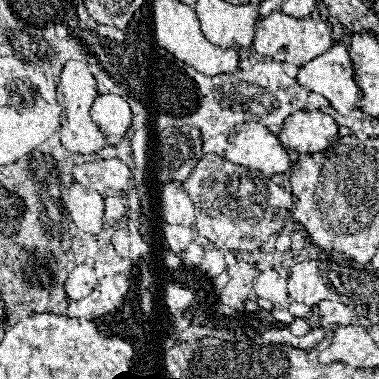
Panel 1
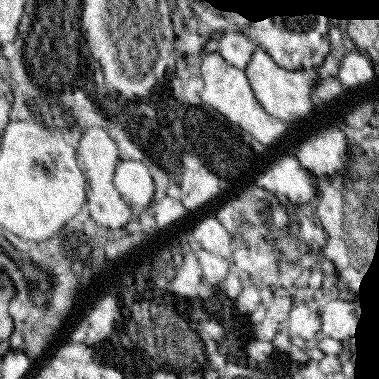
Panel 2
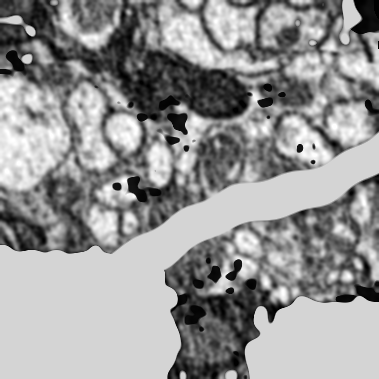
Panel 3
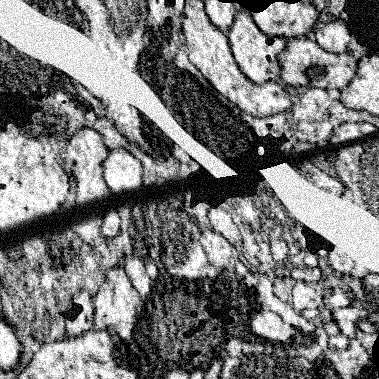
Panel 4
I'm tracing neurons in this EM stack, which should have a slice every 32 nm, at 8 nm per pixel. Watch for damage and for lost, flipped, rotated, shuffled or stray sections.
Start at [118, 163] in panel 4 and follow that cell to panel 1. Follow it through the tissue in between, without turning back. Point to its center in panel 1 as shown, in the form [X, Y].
[112, 114]

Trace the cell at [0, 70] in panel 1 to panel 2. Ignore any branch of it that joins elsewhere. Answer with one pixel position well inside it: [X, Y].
[39, 182]

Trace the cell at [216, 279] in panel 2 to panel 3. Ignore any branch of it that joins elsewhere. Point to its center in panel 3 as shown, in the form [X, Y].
[248, 269]

